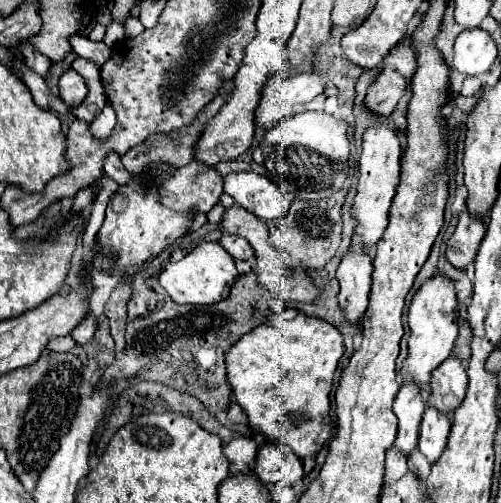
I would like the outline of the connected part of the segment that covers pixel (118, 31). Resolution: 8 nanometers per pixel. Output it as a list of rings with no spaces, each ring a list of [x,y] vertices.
[[[110,22],[108,30],[106,30],[106,36],[104,36],[104,44],[112,48],[114,44],[118,44],[122,40],[124,40],[124,26],[118,24],[118,22]]]

